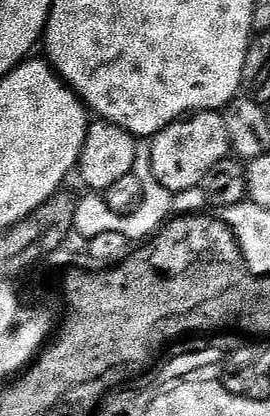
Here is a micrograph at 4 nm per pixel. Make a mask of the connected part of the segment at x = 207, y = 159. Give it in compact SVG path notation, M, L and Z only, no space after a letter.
M217 110L194 112L190 120L182 118L168 124L151 140L151 168L159 182L174 194L201 186L207 173L231 152L224 115Z

